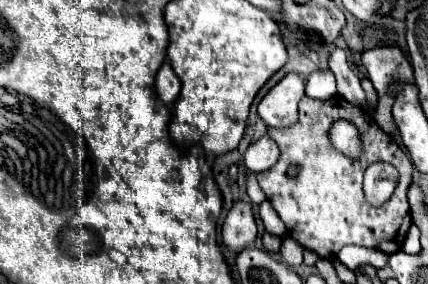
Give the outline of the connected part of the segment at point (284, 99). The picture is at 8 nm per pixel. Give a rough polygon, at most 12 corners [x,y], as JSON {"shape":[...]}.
{"shape":[[280,80],[258,104],[266,126],[284,128],[298,120],[304,80]]}

